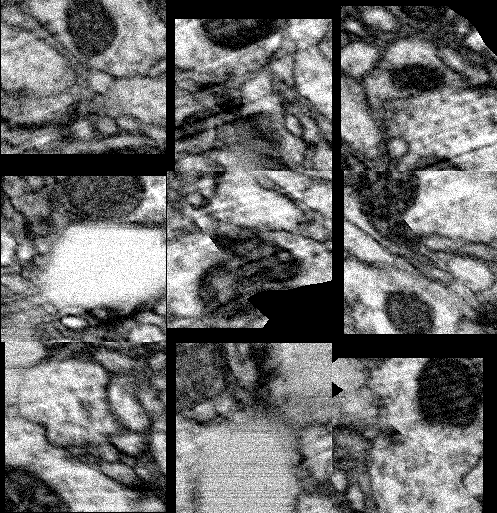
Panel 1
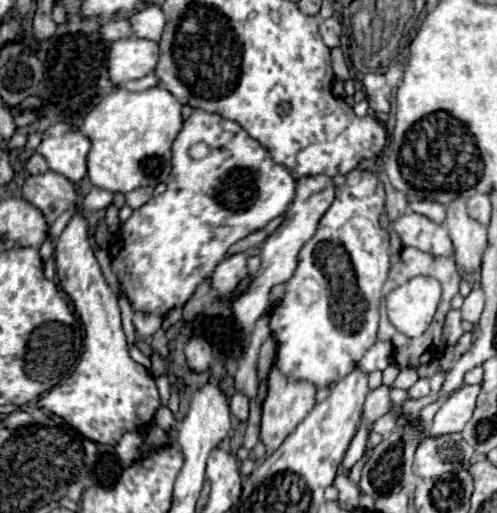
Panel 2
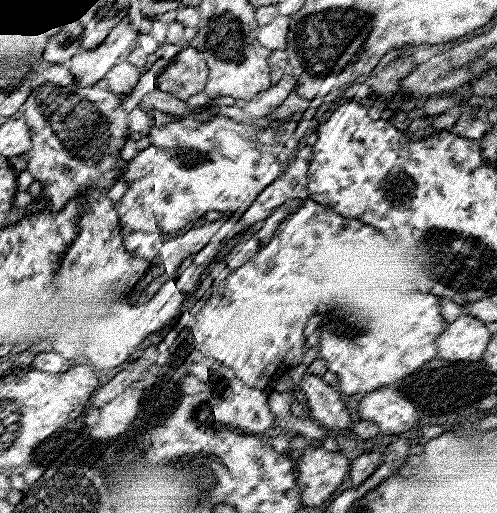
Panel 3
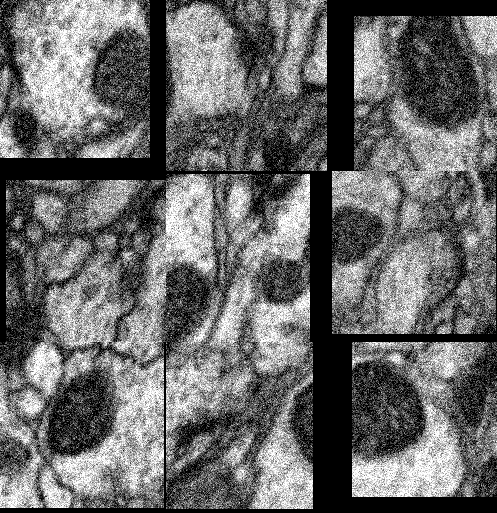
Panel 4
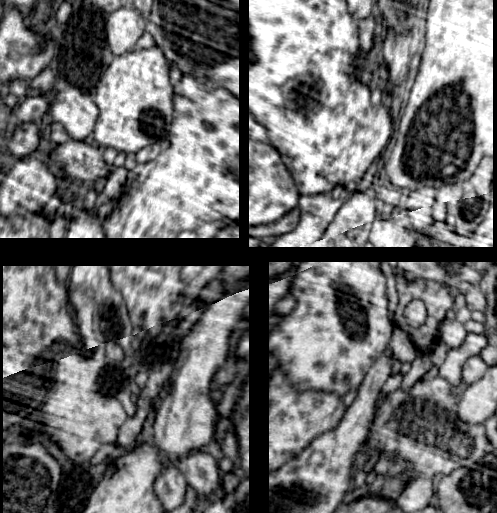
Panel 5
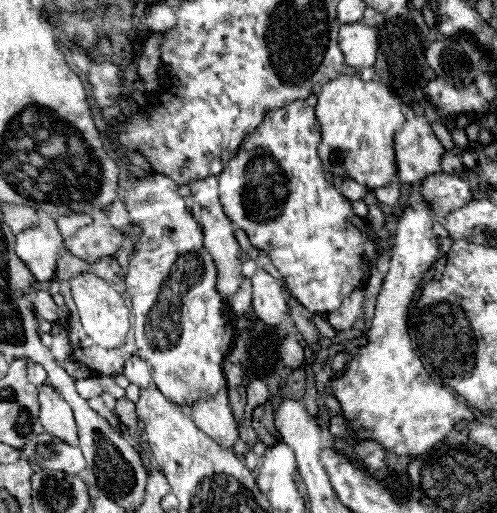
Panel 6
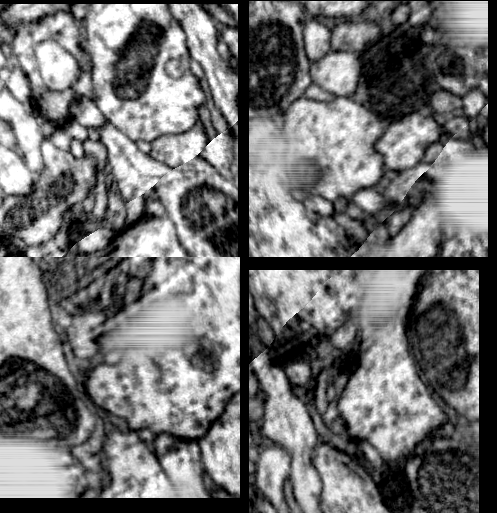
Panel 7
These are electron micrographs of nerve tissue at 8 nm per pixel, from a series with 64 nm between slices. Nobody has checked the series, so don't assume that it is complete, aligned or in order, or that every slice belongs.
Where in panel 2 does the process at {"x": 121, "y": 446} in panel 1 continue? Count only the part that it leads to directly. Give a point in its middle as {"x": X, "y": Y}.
{"x": 98, "y": 198}

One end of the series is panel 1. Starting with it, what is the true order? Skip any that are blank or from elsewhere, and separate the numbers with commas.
1, 4, 6, 2, 7, 5, 3

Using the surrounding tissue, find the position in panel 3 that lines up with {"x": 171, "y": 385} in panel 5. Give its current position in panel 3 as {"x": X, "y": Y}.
{"x": 148, "y": 336}

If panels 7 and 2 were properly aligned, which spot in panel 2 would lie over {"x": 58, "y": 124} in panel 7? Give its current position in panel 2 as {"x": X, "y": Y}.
{"x": 413, "y": 362}

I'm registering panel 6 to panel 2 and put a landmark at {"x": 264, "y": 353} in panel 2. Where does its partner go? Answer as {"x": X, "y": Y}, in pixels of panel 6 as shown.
{"x": 232, "y": 368}

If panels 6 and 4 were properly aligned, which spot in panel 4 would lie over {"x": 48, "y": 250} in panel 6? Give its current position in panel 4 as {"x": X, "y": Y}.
{"x": 426, "y": 355}

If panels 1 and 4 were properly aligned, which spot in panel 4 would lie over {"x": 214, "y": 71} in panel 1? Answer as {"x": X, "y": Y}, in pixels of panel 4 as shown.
{"x": 451, "y": 414}

